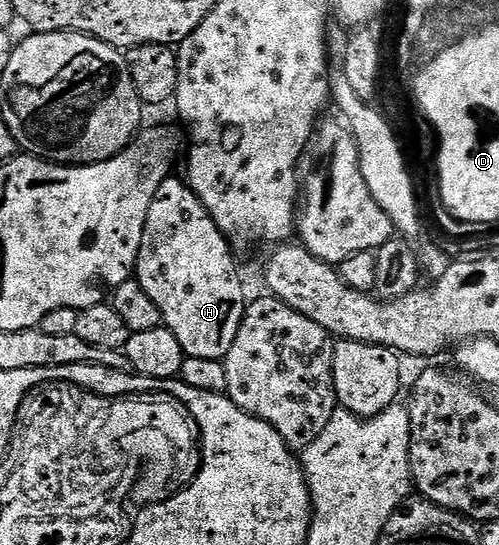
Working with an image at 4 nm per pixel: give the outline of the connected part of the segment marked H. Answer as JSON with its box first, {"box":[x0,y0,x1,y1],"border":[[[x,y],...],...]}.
{"box":[135,178,245,360],"border":[[[167,178],[163,185],[159,185],[159,193],[155,193],[151,209],[147,209],[147,225],[143,229],[135,277],[139,285],[143,285],[147,297],[155,301],[163,326],[175,335],[186,356],[224,360],[245,316],[245,287],[241,284],[241,275],[237,272],[236,261],[233,260],[234,248],[225,234],[217,228],[188,182],[184,178],[177,178]]]}

